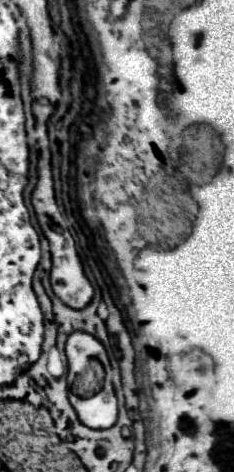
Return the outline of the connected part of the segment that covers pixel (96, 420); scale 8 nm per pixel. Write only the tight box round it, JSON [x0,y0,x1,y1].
[69,388,118,430]

